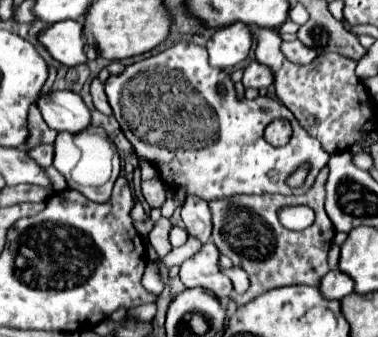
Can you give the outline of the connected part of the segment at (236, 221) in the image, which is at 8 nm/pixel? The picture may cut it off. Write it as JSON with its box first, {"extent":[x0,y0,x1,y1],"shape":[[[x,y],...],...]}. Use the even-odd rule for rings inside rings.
{"extent":[209,168,335,306],"shape":[[[323,168],[311,186],[307,194],[301,196],[235,196],[225,200],[209,202],[213,212],[213,242],[215,246],[231,258],[233,266],[239,266],[249,276],[249,290],[241,296],[235,296],[235,304],[243,306],[255,296],[279,288],[279,286],[291,286],[291,284],[305,284],[305,286],[317,286],[319,278],[323,278],[329,272],[327,266],[327,252],[331,246],[331,240],[335,236],[335,228],[331,226],[331,220],[327,218],[323,210],[323,186],[327,180],[327,168]],[[283,204],[307,204],[315,210],[315,222],[301,230],[291,232],[285,230],[277,220],[277,208]]]}

